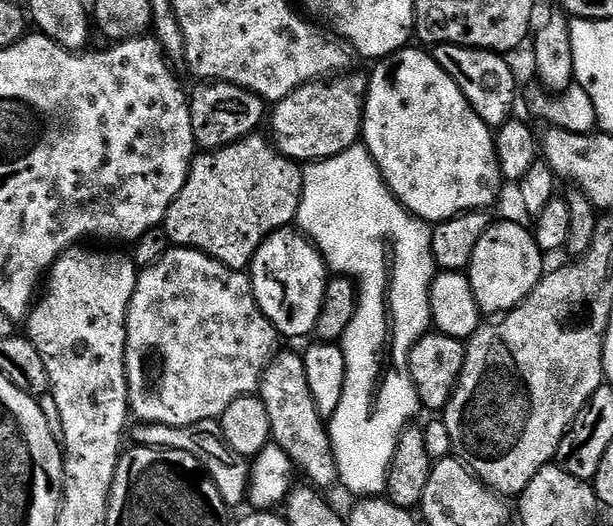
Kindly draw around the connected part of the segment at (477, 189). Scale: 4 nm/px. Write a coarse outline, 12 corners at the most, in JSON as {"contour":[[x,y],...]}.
{"contour":[[429,50],[385,56],[361,138],[423,221],[488,206],[495,132]]}

